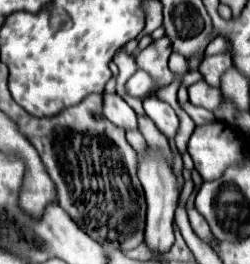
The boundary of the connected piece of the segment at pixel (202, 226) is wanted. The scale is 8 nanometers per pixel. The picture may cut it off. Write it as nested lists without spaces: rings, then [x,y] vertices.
[[[192,208],[192,210],[188,210],[188,218],[190,218],[190,224],[192,224],[192,230],[194,230],[194,234],[198,236],[198,238],[202,238],[206,244],[214,244],[214,236],[212,236],[212,232],[210,232],[210,228],[208,228],[208,222]]]

